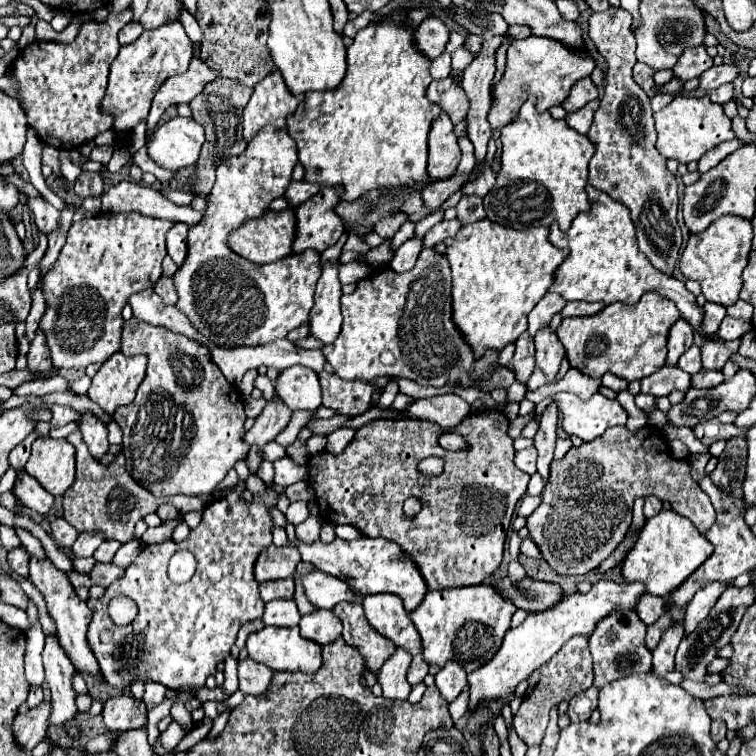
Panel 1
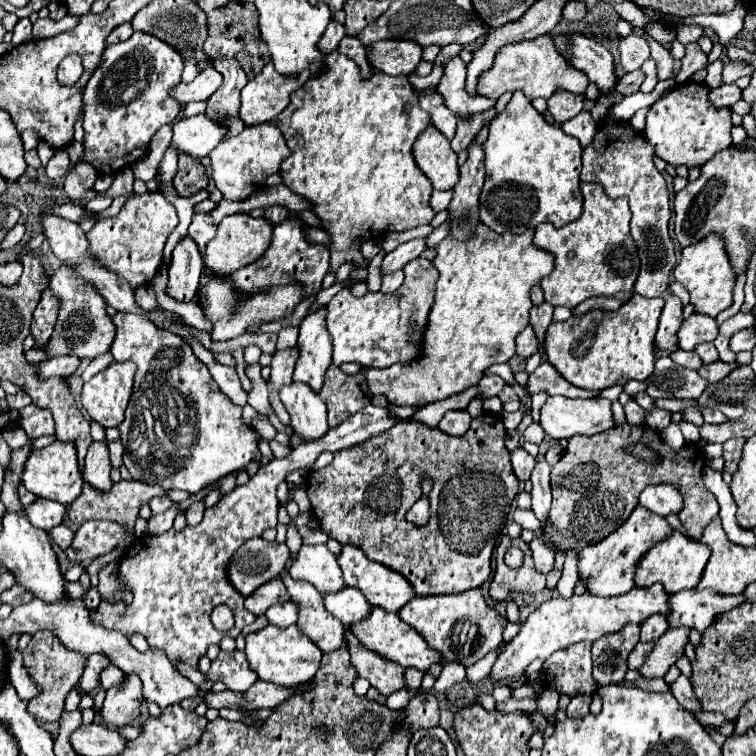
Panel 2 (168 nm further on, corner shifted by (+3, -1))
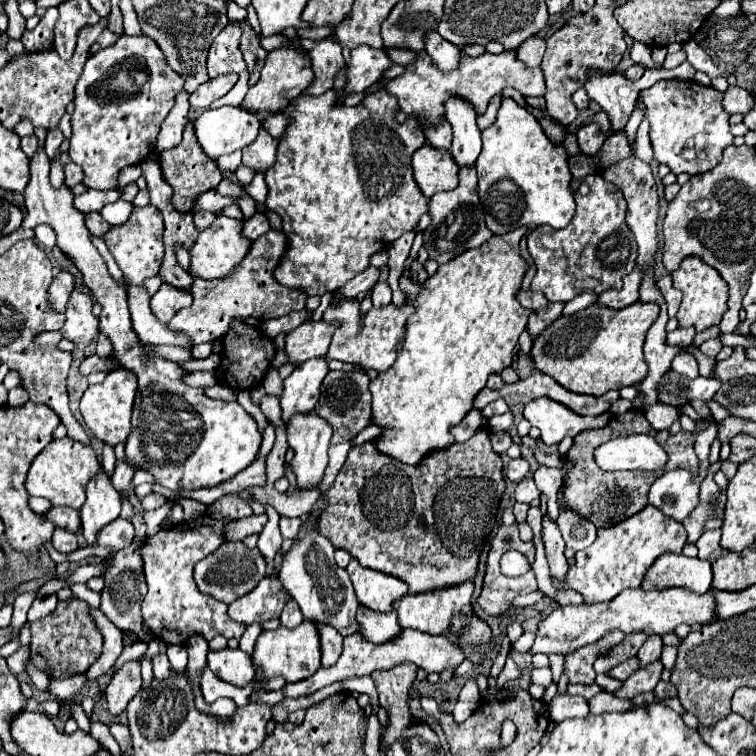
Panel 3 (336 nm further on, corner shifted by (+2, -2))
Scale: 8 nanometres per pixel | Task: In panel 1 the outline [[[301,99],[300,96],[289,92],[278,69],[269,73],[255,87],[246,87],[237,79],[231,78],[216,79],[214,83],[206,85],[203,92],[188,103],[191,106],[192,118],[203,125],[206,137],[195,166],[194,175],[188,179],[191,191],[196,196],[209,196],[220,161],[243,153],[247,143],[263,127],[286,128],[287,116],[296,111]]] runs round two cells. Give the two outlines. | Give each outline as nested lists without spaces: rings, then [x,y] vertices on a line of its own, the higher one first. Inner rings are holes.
[[[273,70],[252,87],[249,102],[243,110],[244,139],[249,142],[265,126],[286,128],[287,116],[296,111],[301,99],[289,92],[281,72]]]
[[[220,78],[216,79],[214,83],[206,85],[203,92],[188,103],[191,106],[192,118],[203,125],[206,137],[195,166],[194,175],[188,179],[190,189],[196,196],[209,196],[220,161],[240,155],[245,151],[248,142],[242,134],[243,110],[249,102],[251,92],[252,87],[246,87],[237,79]]]

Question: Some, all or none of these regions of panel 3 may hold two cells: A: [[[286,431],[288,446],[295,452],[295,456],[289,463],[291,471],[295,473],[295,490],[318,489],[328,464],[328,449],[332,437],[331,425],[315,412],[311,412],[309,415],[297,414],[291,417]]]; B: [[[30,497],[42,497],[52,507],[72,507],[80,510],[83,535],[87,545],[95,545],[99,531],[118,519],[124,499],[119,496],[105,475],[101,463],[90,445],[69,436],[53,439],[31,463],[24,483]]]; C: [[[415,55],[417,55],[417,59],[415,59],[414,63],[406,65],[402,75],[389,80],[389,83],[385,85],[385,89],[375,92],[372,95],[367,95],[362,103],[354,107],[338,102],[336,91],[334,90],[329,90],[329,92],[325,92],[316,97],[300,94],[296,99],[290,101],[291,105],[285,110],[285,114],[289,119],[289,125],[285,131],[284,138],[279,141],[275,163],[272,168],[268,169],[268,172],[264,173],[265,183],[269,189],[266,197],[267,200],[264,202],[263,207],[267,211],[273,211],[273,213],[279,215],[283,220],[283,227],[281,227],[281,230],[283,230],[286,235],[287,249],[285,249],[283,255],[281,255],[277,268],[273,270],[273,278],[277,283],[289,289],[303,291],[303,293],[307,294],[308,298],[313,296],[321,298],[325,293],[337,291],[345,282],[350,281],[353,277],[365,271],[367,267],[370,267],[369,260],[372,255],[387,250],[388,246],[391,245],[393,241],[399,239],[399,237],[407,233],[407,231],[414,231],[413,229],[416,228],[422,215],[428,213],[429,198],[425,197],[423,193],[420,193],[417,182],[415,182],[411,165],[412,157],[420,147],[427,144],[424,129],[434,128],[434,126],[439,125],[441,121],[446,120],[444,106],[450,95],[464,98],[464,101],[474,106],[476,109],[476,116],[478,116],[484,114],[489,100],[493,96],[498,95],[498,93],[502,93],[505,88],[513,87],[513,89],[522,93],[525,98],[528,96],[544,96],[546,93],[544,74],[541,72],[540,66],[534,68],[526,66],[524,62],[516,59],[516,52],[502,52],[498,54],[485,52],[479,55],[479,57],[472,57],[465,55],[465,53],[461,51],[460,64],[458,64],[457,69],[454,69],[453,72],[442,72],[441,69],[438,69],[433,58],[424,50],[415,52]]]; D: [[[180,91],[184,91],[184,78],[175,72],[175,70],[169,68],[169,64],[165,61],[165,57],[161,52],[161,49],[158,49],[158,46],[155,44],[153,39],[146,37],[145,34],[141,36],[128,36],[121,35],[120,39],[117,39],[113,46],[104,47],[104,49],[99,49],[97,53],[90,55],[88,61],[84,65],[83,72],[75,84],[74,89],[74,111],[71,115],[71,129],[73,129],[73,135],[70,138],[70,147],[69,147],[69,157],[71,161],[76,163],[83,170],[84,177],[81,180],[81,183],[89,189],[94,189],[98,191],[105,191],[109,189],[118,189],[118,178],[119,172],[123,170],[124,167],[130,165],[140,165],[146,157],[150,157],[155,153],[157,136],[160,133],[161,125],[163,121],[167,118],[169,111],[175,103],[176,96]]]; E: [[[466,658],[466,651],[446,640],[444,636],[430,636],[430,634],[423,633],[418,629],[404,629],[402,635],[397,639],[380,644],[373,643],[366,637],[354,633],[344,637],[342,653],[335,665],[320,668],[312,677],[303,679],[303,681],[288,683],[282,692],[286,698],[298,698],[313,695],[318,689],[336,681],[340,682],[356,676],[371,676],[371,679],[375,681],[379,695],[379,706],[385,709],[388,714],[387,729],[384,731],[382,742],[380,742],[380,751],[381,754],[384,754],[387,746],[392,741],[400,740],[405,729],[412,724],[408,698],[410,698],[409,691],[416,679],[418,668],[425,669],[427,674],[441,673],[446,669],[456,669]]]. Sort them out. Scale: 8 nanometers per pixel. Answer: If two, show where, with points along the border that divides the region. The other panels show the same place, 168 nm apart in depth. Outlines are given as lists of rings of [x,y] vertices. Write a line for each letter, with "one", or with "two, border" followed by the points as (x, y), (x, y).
A: one
B: two, border (101, 467), (85, 486), (85, 500), (80, 510)
C: two, border (383, 89), (396, 101), (394, 117), (399, 121), (412, 117), (423, 130)
D: one
E: two, border (418, 667), (412, 662), (405, 661), (388, 669), (378, 669), (369, 675)

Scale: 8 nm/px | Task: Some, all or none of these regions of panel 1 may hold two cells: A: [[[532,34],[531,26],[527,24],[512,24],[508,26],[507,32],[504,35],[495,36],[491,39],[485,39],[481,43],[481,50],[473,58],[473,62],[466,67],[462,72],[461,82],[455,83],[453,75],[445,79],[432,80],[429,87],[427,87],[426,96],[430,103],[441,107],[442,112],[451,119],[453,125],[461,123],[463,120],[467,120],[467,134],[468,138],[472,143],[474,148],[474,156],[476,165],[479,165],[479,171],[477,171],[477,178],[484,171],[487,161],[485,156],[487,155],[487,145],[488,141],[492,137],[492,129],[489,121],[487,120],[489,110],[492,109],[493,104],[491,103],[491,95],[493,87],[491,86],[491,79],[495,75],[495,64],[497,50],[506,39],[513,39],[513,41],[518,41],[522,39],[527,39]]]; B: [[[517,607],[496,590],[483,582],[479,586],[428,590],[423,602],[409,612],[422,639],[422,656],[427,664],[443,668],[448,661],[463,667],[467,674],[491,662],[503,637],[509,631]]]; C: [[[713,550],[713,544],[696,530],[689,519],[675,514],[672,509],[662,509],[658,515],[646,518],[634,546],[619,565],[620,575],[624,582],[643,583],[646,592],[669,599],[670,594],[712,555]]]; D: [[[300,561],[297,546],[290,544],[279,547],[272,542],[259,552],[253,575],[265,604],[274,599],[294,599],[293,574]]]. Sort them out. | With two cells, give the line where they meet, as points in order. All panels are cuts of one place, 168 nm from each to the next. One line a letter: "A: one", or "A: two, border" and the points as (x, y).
A: two, border (460, 83), (469, 104), (465, 115), (466, 118)
B: one
C: one
D: two, border (292, 578), (275, 578), (259, 584)

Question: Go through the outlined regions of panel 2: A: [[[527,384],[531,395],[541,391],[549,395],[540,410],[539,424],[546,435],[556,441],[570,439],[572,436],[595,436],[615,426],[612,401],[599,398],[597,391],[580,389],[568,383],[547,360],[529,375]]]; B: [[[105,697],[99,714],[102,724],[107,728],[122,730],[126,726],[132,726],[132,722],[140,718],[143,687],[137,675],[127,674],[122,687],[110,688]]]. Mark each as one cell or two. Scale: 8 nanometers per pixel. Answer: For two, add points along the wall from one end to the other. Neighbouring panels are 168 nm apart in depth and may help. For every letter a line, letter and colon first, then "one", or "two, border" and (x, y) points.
A: two, border (549, 396), (555, 394), (582, 398), (597, 396)
B: one

